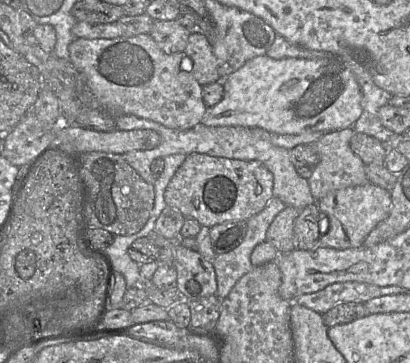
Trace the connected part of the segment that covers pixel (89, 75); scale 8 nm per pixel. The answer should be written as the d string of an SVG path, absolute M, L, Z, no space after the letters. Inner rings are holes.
M139 34L131 37L118 37L113 39L75 38L69 45L69 58L69 61L71 61L73 66L84 76L85 83L91 91L98 107L113 118L117 118L122 115L133 115L139 118L157 122L167 128L185 131L201 123L208 109L202 97L203 86L200 85L192 73L193 64L191 59L184 52L177 52L173 54L164 53L150 34Z

